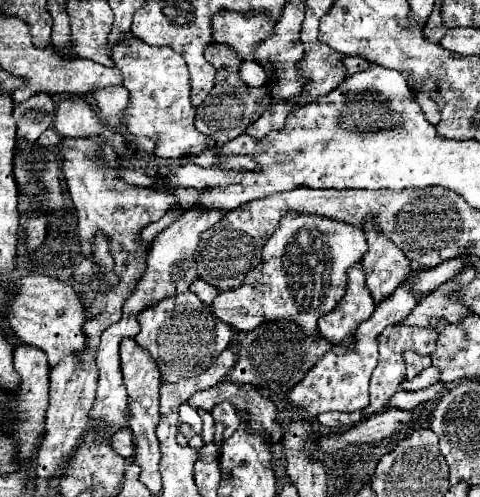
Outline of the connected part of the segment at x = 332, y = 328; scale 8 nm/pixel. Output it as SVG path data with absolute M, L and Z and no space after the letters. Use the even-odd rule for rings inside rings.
M354 264L348 272L348 284L346 284L346 296L342 298L342 304L334 308L334 312L328 312L318 320L318 330L332 342L332 344L342 344L350 342L350 334L354 328L358 328L360 322L366 322L376 304L370 300L370 292L366 292L366 284L362 280L362 264Z

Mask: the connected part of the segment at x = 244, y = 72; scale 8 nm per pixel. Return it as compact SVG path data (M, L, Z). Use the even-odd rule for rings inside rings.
M244 62L240 66L240 76L248 86L262 86L266 84L266 72L256 62Z

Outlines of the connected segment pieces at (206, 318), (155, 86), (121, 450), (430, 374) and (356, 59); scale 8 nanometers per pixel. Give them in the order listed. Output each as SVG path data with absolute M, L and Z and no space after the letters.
M193 293L183 295L188 297L188 302L175 302L176 297L168 297L154 304L154 308L146 308L146 312L138 314L140 334L134 340L140 348L150 352L162 374L162 382L176 382L184 376L206 372L216 356L228 348L232 338L232 328L218 320L210 306L204 306Z
M128 34L122 40L118 40L112 48L114 52L114 62L116 68L122 72L124 78L124 86L130 92L130 102L128 102L128 110L124 112L124 126L128 128L130 134L134 136L146 136L146 138L154 138L156 146L154 146L154 154L160 158L180 158L184 154L200 154L204 148L214 146L214 140L200 134L194 128L194 106L190 106L190 78L188 78L188 66L182 60L182 56L178 56L172 48L166 46L148 46L142 40L138 40L136 36Z
M124 428L124 430L118 430L112 434L112 448L124 458L134 456L134 436L132 436L130 428Z
M430 366L430 368L426 368L422 374L418 374L416 378L412 378L412 380L402 380L400 390L422 390L422 388L426 388L426 386L430 386L430 384L436 384L436 382L438 382L438 376L440 376L438 368Z
M344 56L344 68L346 68L346 76L352 76L356 72L362 72L366 68L370 68L370 60L362 58L362 56Z

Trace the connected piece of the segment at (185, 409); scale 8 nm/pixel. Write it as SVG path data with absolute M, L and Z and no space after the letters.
M190 404L180 406L180 422L190 424L194 428L194 432L200 432L202 430L202 418L198 416L198 412Z

